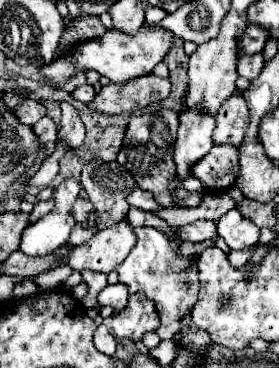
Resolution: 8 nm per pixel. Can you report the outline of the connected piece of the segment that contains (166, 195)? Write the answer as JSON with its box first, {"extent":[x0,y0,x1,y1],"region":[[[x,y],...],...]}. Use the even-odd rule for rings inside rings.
{"extent":[118,109,202,207],"region":[[[160,109],[154,115],[134,115],[128,123],[128,131],[124,137],[124,145],[118,153],[118,163],[136,179],[136,185],[144,191],[150,191],[158,205],[178,205],[178,207],[198,207],[202,201],[202,193],[188,193],[180,185],[172,193],[168,185],[176,179],[176,165],[172,159],[172,147],[176,141],[176,129],[178,129],[178,115],[170,109]],[[160,159],[164,161],[164,171],[160,171]]]}

